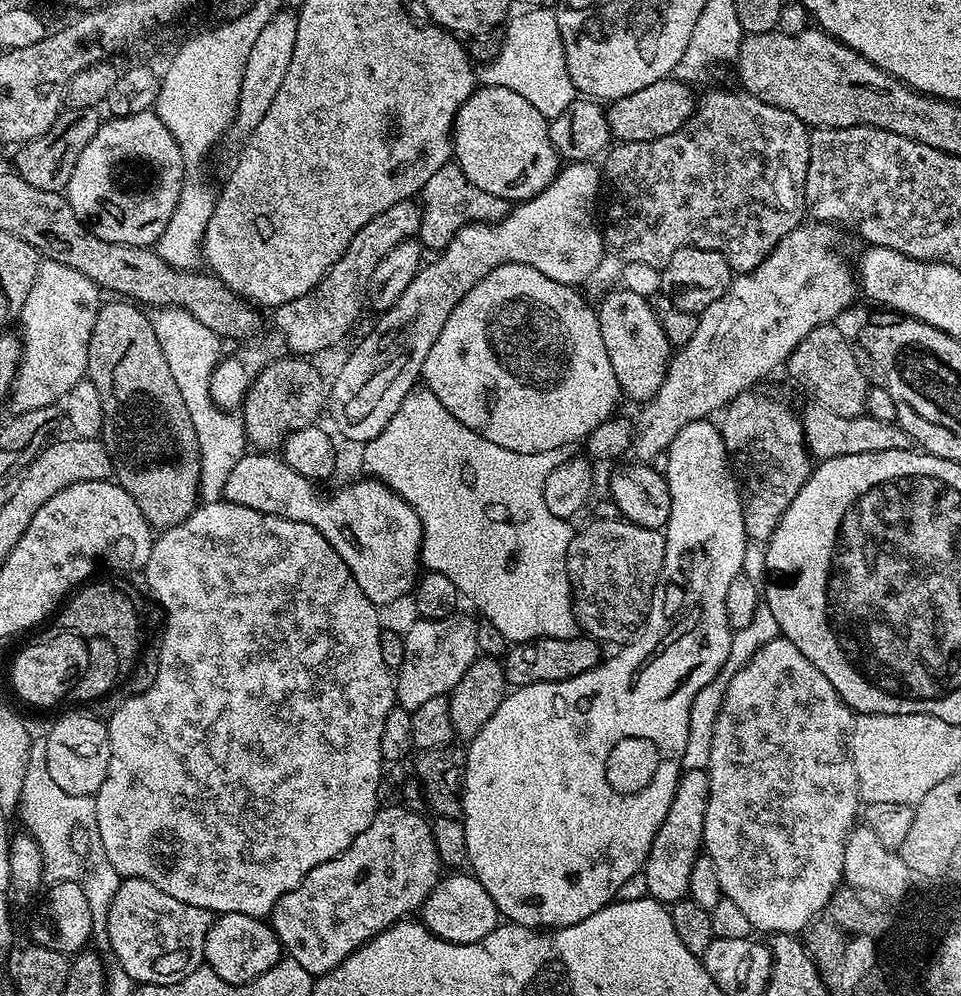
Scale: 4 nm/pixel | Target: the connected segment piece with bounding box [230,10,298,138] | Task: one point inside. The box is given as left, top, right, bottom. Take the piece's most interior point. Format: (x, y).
(269, 59)

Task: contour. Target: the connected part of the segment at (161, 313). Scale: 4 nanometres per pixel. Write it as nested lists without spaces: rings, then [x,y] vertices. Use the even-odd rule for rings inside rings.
[[[157,308],[151,313],[150,319],[154,334],[158,334],[158,346],[162,346],[162,354],[166,354],[170,374],[174,374],[174,382],[178,382],[178,390],[186,401],[190,422],[194,422],[194,434],[198,434],[200,500],[205,504],[213,504],[224,499],[230,470],[234,470],[234,465],[246,455],[243,419],[239,415],[229,414],[223,408],[217,408],[210,398],[210,380],[222,359],[221,337],[202,326],[202,322],[198,322],[198,318],[194,318],[184,308]]]

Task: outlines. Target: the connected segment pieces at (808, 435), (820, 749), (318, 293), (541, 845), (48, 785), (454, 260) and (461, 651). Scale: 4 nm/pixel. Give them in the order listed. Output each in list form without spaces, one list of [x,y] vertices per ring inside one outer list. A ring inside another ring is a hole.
[[[815,402],[802,412],[804,441],[809,453],[818,460],[832,457],[846,457],[849,454],[881,453],[883,450],[902,450],[911,447],[909,436],[899,428],[896,422],[878,422],[877,416],[855,416],[842,418],[834,410]]]
[[[777,638],[766,642],[766,646],[762,646],[750,658],[750,662],[746,662],[746,666],[742,666],[742,670],[736,672],[732,681],[728,683],[728,689],[724,695],[724,701],[720,707],[718,718],[714,722],[714,742],[710,744],[710,762],[706,769],[708,777],[710,778],[710,798],[706,806],[706,814],[704,815],[704,846],[703,851],[714,862],[714,870],[718,870],[718,886],[720,887],[723,899],[735,902],[735,904],[746,913],[746,918],[750,918],[753,929],[757,933],[771,934],[773,932],[791,932],[793,934],[800,934],[800,931],[807,926],[808,923],[815,921],[823,912],[828,904],[833,903],[833,897],[837,895],[838,889],[841,887],[844,879],[843,874],[843,851],[846,850],[847,836],[851,834],[854,825],[858,820],[858,813],[862,808],[862,801],[860,798],[860,787],[858,786],[858,774],[854,770],[854,762],[852,761],[852,754],[850,751],[850,741],[852,739],[852,726],[854,723],[854,713],[849,708],[848,703],[838,694],[838,690],[834,690],[834,686],[830,686],[830,681],[825,678],[822,673],[815,668],[810,662],[810,658],[806,658],[802,654],[802,650],[798,650],[798,646],[794,646],[794,642]]]
[[[415,199],[403,200],[398,202],[398,206],[390,206],[390,210],[382,210],[378,218],[370,218],[370,222],[350,238],[350,246],[346,246],[342,258],[334,262],[332,269],[318,286],[314,286],[314,290],[310,290],[310,294],[302,294],[302,298],[294,298],[294,302],[275,309],[276,332],[284,339],[293,357],[315,357],[315,352],[324,352],[347,338],[360,311],[365,311],[368,283],[370,274],[374,274],[374,266],[378,266],[394,246],[413,239],[419,233],[420,217],[421,205]]]
[[[703,419],[691,421],[686,426],[682,426],[678,430],[678,434],[674,436],[674,442],[670,442],[670,446],[666,449],[666,461],[668,460],[668,468],[666,467],[666,479],[670,486],[670,518],[666,527],[663,529],[664,541],[666,542],[666,554],[664,555],[664,569],[660,571],[660,580],[656,583],[656,589],[652,595],[652,605],[648,608],[648,616],[644,620],[639,632],[623,645],[612,657],[601,659],[599,666],[594,670],[586,670],[586,674],[578,674],[578,678],[570,678],[562,682],[538,682],[530,686],[522,686],[521,688],[512,688],[508,695],[504,697],[502,706],[498,706],[498,710],[494,710],[494,714],[490,714],[490,722],[486,722],[486,726],[482,726],[482,730],[478,730],[476,737],[467,745],[468,760],[463,761],[464,766],[464,811],[462,813],[462,823],[466,830],[466,850],[468,851],[467,867],[470,869],[471,875],[486,888],[490,898],[494,900],[494,906],[497,907],[499,915],[505,921],[513,924],[521,924],[527,928],[535,928],[537,930],[555,930],[565,928],[571,924],[582,922],[582,918],[590,918],[590,914],[594,914],[598,910],[602,910],[606,905],[613,903],[621,895],[620,887],[627,880],[637,879],[638,873],[643,869],[646,858],[650,854],[650,846],[654,842],[654,834],[658,834],[658,826],[662,826],[662,822],[666,822],[666,810],[670,810],[670,802],[674,802],[674,790],[680,781],[680,773],[682,771],[682,754],[686,754],[686,734],[690,734],[690,706],[694,702],[694,694],[698,694],[698,690],[702,690],[702,686],[706,686],[714,679],[722,670],[722,666],[726,662],[726,658],[730,654],[730,646],[732,645],[733,627],[726,618],[726,593],[730,582],[734,582],[736,576],[743,573],[742,558],[746,554],[746,546],[748,545],[748,535],[746,534],[746,526],[742,522],[742,502],[740,501],[740,485],[737,477],[734,475],[733,465],[730,463],[730,457],[724,440],[720,436],[719,427],[711,419]]]
[[[36,734],[31,739],[18,814],[21,814],[27,827],[25,829],[43,858],[43,880],[50,886],[60,881],[77,881],[90,905],[92,935],[97,941],[105,941],[110,903],[114,900],[122,877],[110,865],[105,846],[102,845],[96,799],[93,796],[68,794],[56,785],[46,765],[47,735]]]
[[[558,174],[552,179],[550,186],[546,190],[542,190],[535,196],[533,200],[526,200],[517,203],[511,209],[508,216],[502,218],[496,223],[479,223],[466,225],[465,228],[460,229],[454,236],[453,240],[442,250],[438,252],[435,257],[437,260],[429,259],[417,271],[416,277],[410,282],[410,286],[406,286],[406,290],[402,290],[402,298],[398,298],[398,302],[394,302],[394,306],[387,308],[385,312],[379,313],[375,317],[376,325],[372,328],[372,333],[349,354],[344,360],[344,365],[336,372],[336,377],[330,380],[330,387],[326,392],[326,412],[327,415],[332,415],[332,420],[336,423],[335,431],[345,436],[348,440],[357,440],[360,446],[368,443],[369,440],[378,438],[378,434],[382,434],[382,430],[386,430],[386,422],[390,422],[390,418],[394,418],[394,414],[398,410],[398,406],[402,406],[402,402],[408,396],[408,393],[417,387],[418,381],[421,379],[424,363],[426,362],[426,354],[430,354],[430,346],[434,346],[434,342],[438,342],[438,334],[442,334],[442,326],[446,326],[446,318],[450,318],[450,314],[454,310],[454,306],[458,306],[458,302],[462,302],[462,298],[474,286],[478,286],[478,282],[482,282],[482,278],[486,278],[486,274],[490,274],[498,266],[503,264],[525,264],[526,266],[534,266],[534,270],[538,270],[538,274],[546,274],[546,278],[554,278],[554,282],[562,282],[563,284],[571,284],[573,286],[581,286],[596,271],[600,268],[600,263],[606,257],[606,249],[604,246],[604,233],[601,225],[598,223],[598,216],[596,220],[596,204],[595,200],[602,196],[602,180],[599,175],[596,176],[564,176],[565,174]]]
[[[453,614],[437,620],[413,619],[408,632],[403,633],[402,666],[395,673],[396,704],[407,712],[418,710],[429,698],[447,696],[476,661],[479,653],[475,619]]]

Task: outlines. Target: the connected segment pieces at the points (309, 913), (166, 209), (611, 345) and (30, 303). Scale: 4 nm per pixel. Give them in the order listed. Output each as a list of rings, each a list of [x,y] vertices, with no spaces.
[[[381,807],[370,826],[354,838],[345,852],[330,858],[330,862],[322,862],[322,866],[314,866],[314,870],[310,870],[306,878],[294,886],[294,890],[282,894],[282,898],[278,898],[272,907],[270,923],[274,934],[280,939],[281,949],[314,978],[325,976],[377,934],[411,917],[412,911],[415,913],[423,907],[427,896],[442,879],[442,865],[434,846],[431,823],[427,819],[424,821],[419,811],[399,807]]]
[[[155,111],[108,118],[101,123],[98,134],[90,138],[86,150],[78,154],[78,166],[74,166],[74,174],[70,174],[66,195],[73,214],[94,234],[98,234],[98,238],[115,244],[147,248],[162,238],[162,230],[166,230],[166,222],[170,222],[174,206],[178,206],[178,198],[186,183],[184,171],[186,165],[182,150],[178,142],[174,142],[174,134],[166,130]]]
[[[616,286],[613,292],[608,292],[601,298],[596,308],[598,326],[602,330],[602,342],[606,342],[606,354],[610,354],[610,366],[614,366],[614,378],[618,378],[621,393],[632,400],[647,402],[658,394],[659,387],[667,376],[670,357],[674,345],[668,340],[661,324],[661,317],[652,309],[653,301],[642,294],[634,294],[634,290],[626,290]]]
[[[44,260],[40,265],[38,274],[34,278],[34,286],[30,286],[30,294],[26,294],[26,302],[22,306],[20,315],[18,317],[18,323],[20,323],[19,331],[22,333],[22,351],[20,353],[20,370],[16,374],[16,380],[12,384],[12,390],[7,397],[6,403],[8,403],[9,413],[12,416],[20,416],[23,412],[29,412],[30,410],[38,410],[39,408],[51,408],[57,402],[63,401],[68,391],[79,380],[85,379],[88,371],[88,343],[90,342],[90,334],[94,330],[94,322],[96,321],[96,315],[100,313],[102,307],[102,290],[94,281],[90,278],[86,278],[86,274],[78,274],[78,270],[74,270],[70,266],[64,266],[62,262],[54,262],[53,260]]]

